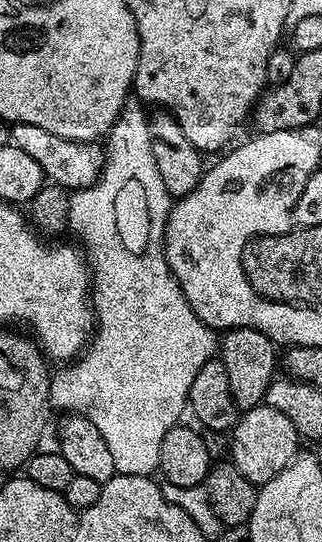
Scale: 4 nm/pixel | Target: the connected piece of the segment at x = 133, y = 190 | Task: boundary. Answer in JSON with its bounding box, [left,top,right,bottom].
[51,98,217,476]

